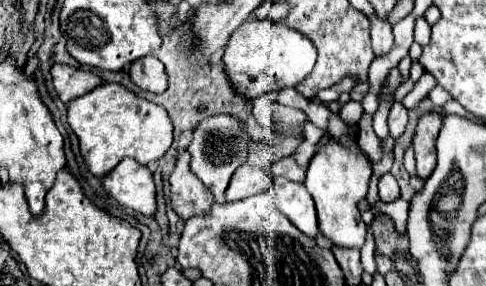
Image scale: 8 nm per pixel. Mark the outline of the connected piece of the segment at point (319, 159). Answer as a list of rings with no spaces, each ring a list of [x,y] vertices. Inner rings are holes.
[[[336,140],[322,146],[310,160],[304,186],[316,202],[318,228],[336,248],[360,250],[366,242],[366,224],[360,218],[358,202],[368,192],[368,182],[372,176],[372,166],[358,146],[344,148]]]

